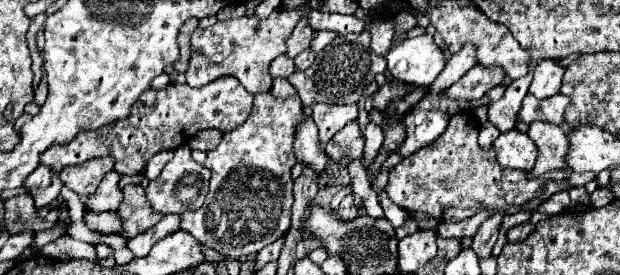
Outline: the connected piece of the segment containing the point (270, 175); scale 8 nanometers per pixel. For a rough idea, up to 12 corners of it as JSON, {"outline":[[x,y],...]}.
{"outline":[[254,97],[180,227],[226,259],[290,229],[298,97]]}

